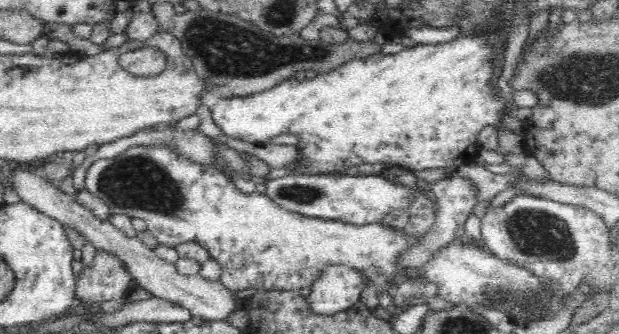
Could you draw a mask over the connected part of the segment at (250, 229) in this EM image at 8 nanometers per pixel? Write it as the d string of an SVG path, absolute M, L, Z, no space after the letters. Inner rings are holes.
M134 146L116 157L98 159L87 170L84 182L84 190L92 197L100 198L112 214L143 219L146 230L156 237L159 244L176 248L180 243L194 242L206 248L211 258L222 267L222 284L232 291L240 291L243 297L254 290L300 291L310 288L322 274L323 267L344 264L356 268L362 277L367 278L360 301L375 309L380 307L378 294L390 292L391 279L397 280L397 284L403 283L399 278L397 258L419 239L418 236L407 235L404 229L390 230L378 222L354 226L288 211L265 193L245 194L218 168L192 162L168 146Z

